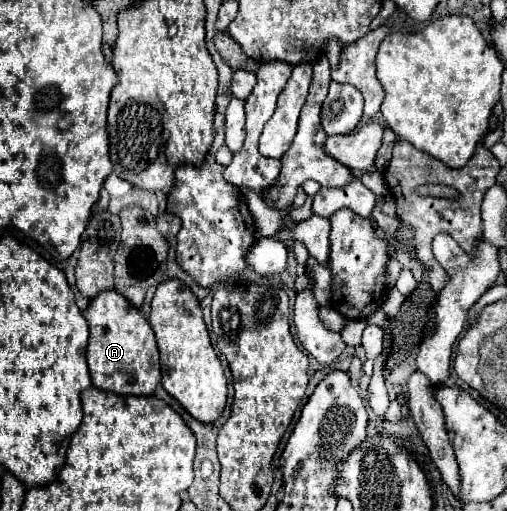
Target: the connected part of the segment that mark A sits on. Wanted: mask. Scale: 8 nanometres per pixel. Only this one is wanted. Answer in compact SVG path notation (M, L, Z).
M108 290L92 298L84 314L90 326L86 358L92 384L118 396L152 396L160 384L160 362L154 332L140 310L116 290Z

